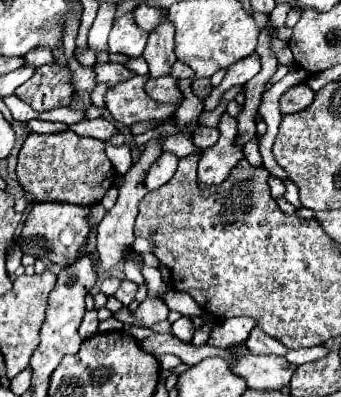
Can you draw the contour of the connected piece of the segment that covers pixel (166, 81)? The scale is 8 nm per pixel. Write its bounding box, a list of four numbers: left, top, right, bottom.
[144,75,184,103]

